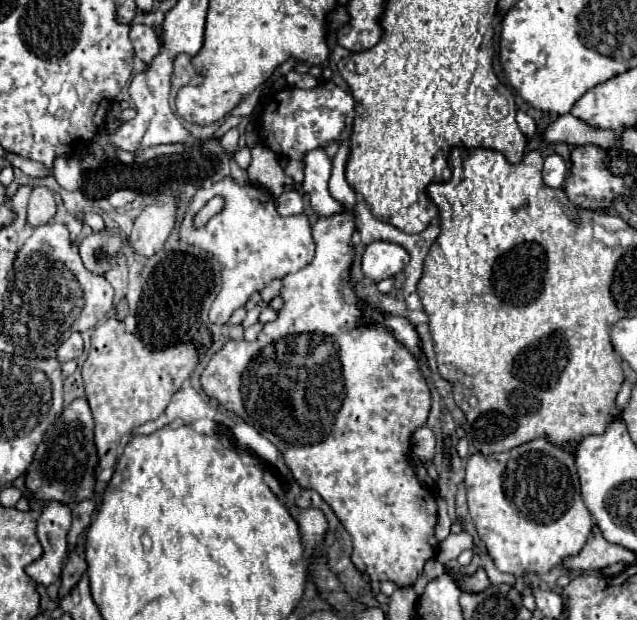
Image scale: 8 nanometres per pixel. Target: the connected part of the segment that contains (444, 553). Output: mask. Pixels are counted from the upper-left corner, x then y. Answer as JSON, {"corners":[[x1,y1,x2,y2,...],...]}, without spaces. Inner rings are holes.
{"corners":[[461,531,459,535,449,535,447,539,439,543,439,551,437,551,437,559,442,564,449,562,450,560,457,559,457,555,465,549,471,549,473,547,473,535,469,531]]}

